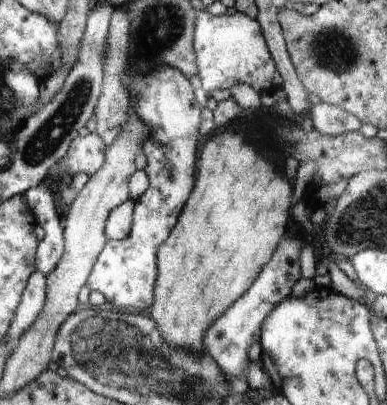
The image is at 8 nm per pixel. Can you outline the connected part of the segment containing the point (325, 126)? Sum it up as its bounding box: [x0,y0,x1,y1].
[309,99,363,136]

